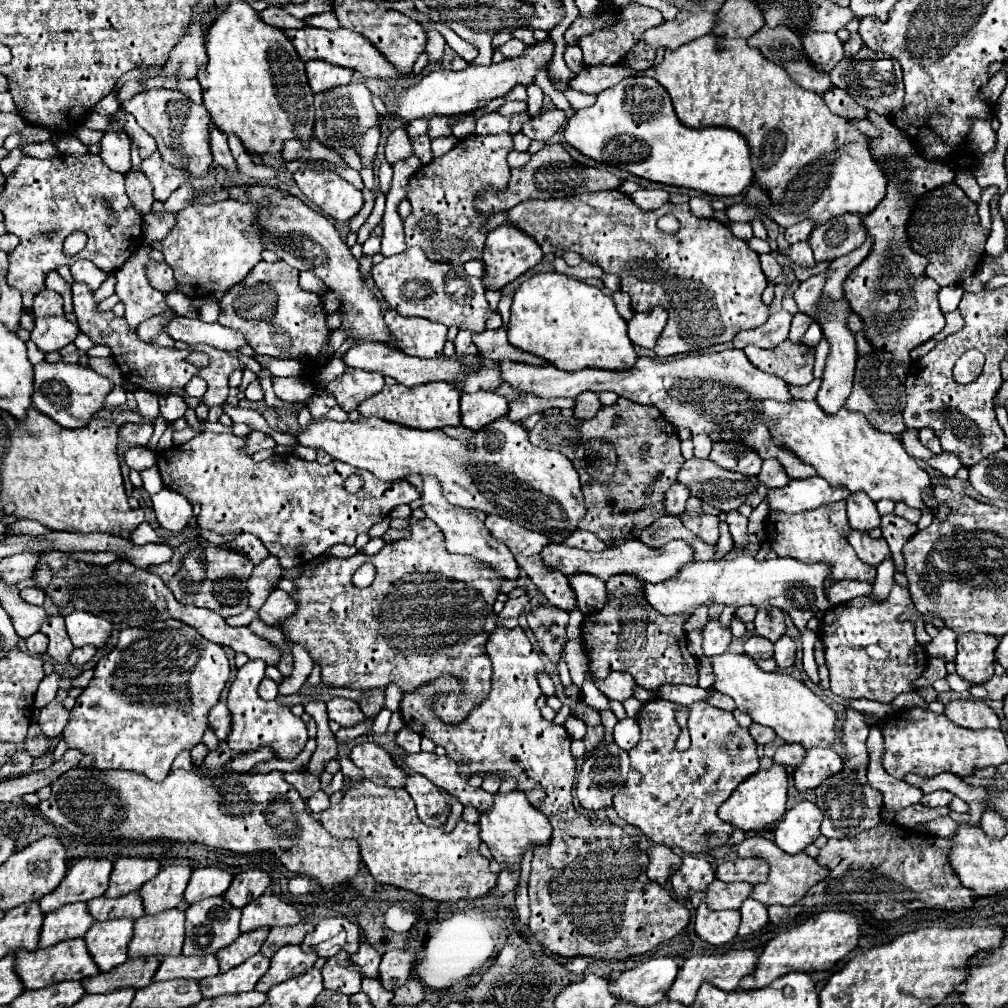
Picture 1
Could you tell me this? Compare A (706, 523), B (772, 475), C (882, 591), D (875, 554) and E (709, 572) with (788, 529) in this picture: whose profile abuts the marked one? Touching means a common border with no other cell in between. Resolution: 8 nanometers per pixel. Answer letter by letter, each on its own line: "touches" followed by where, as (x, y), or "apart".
A: apart
B: apart
C: touches (875, 575)
D: touches (855, 551)
E: touches (808, 563)

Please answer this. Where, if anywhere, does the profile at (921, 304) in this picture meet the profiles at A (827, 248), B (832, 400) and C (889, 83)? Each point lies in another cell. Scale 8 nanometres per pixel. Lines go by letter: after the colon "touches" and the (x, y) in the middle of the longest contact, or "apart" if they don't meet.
A: touches (864, 226)
B: touches (849, 303)
C: touches (878, 113)

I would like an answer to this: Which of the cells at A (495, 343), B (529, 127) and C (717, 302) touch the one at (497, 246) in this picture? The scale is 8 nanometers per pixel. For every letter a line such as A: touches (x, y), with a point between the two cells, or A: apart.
A: apart
B: apart
C: touches (528, 235)

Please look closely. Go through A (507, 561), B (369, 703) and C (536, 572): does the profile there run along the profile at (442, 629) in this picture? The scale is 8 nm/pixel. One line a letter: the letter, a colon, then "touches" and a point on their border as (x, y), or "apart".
A: touches (462, 554)
B: touches (374, 688)
C: apart

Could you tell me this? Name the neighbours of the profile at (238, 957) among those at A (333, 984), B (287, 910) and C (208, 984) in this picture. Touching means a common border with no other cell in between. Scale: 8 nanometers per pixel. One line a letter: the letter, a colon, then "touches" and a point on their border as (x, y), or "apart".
A: apart
B: touches (256, 929)
C: touches (240, 964)

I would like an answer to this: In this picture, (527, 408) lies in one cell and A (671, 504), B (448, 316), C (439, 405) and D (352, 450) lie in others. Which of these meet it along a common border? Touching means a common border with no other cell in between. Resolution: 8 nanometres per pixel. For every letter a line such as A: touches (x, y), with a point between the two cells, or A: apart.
A: apart
B: apart
C: apart
D: touches (512, 421)

